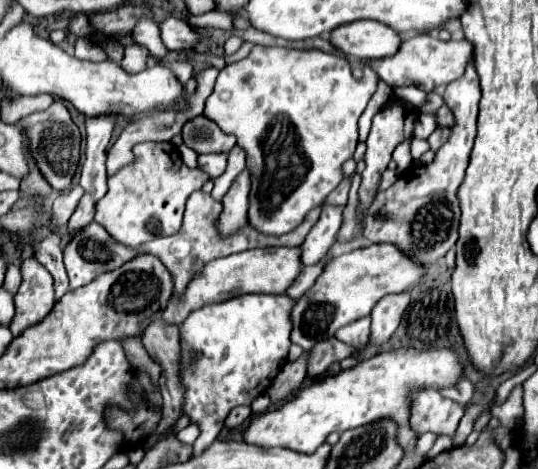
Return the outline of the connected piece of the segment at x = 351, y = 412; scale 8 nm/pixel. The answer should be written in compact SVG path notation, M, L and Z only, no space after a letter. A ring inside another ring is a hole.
M399 349L389 353L379 353L371 359L359 361L351 369L341 369L331 375L323 375L309 385L301 387L293 399L285 401L275 409L267 409L265 413L253 413L247 429L243 431L243 439L251 445L269 449L269 447L285 447L297 453L315 453L319 445L325 443L331 431L347 431L371 421L379 421L383 417L391 417L399 425L399 443L405 451L415 447L415 433L409 425L409 395L419 387L449 387L461 377L461 363L451 349Z

